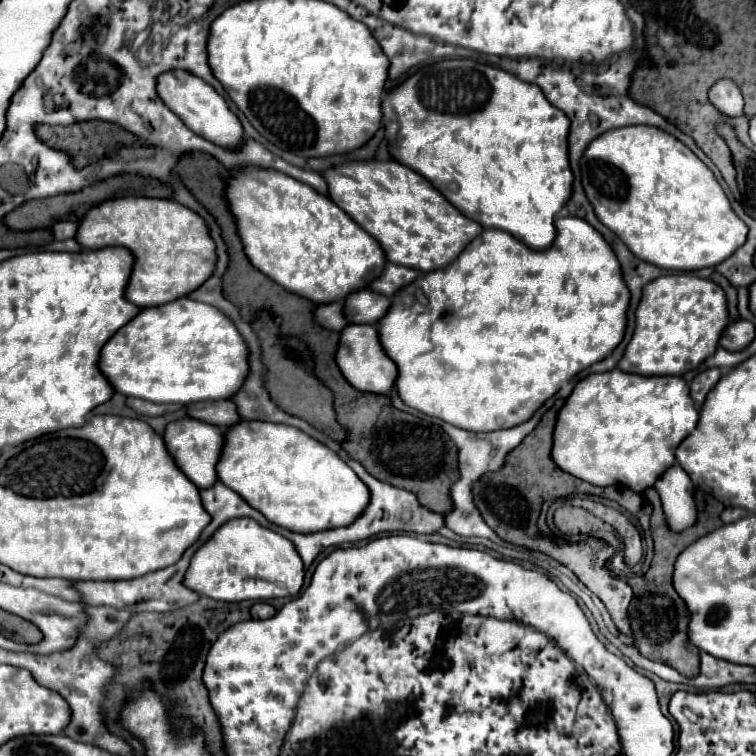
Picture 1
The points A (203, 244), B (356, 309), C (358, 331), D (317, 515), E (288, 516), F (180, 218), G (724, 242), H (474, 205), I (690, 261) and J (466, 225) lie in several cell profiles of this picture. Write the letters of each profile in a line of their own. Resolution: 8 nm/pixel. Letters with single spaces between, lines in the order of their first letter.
A F
B
C
D E
G I
H
J

